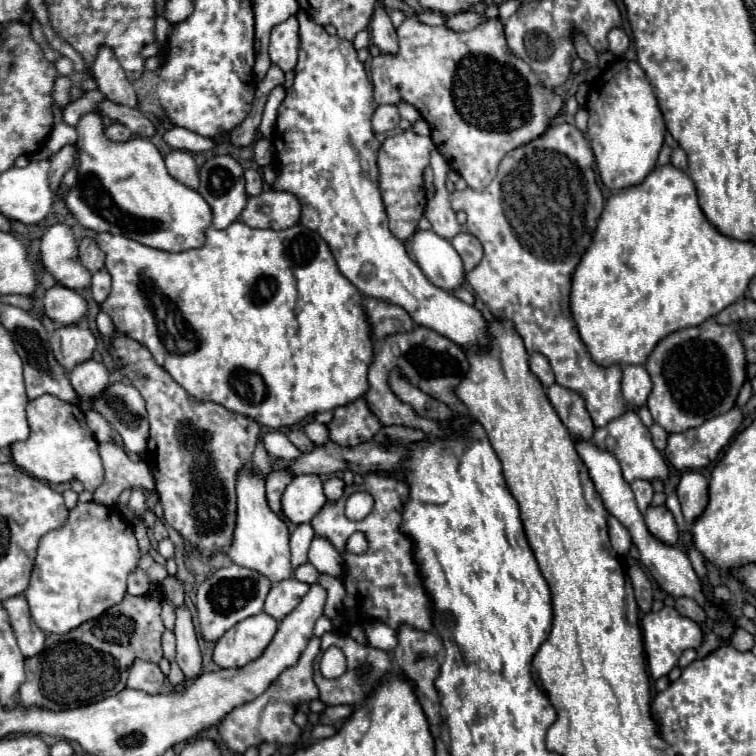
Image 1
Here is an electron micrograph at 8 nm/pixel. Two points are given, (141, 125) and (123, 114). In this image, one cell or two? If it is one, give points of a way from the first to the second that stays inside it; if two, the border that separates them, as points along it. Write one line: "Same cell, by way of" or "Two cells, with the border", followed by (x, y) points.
Same cell, by way of (132, 120)

